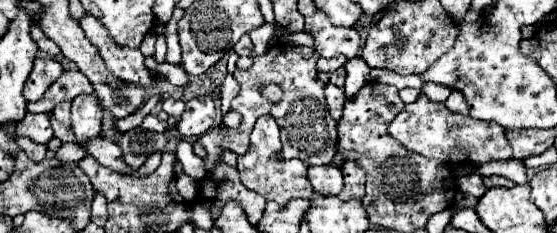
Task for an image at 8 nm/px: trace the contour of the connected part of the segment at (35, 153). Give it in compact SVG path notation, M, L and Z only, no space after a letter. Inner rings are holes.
M16 138L16 142L18 142L18 146L32 158L32 160L42 160L44 158L44 154L46 154L46 146L40 146L40 144L36 144L36 142L32 142L30 138Z

